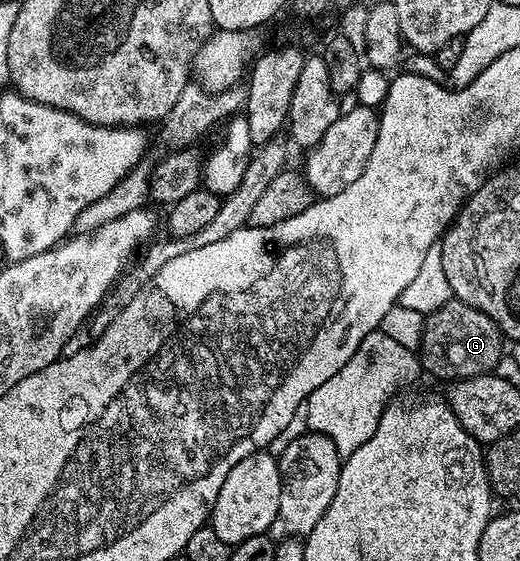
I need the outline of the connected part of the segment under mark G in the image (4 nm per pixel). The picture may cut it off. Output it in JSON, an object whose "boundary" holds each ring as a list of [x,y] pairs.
{"boundary":[[[454,297],[425,318],[418,348],[419,360],[428,375],[447,381],[485,376],[497,368],[504,356],[502,341],[504,335],[490,316]]]}

